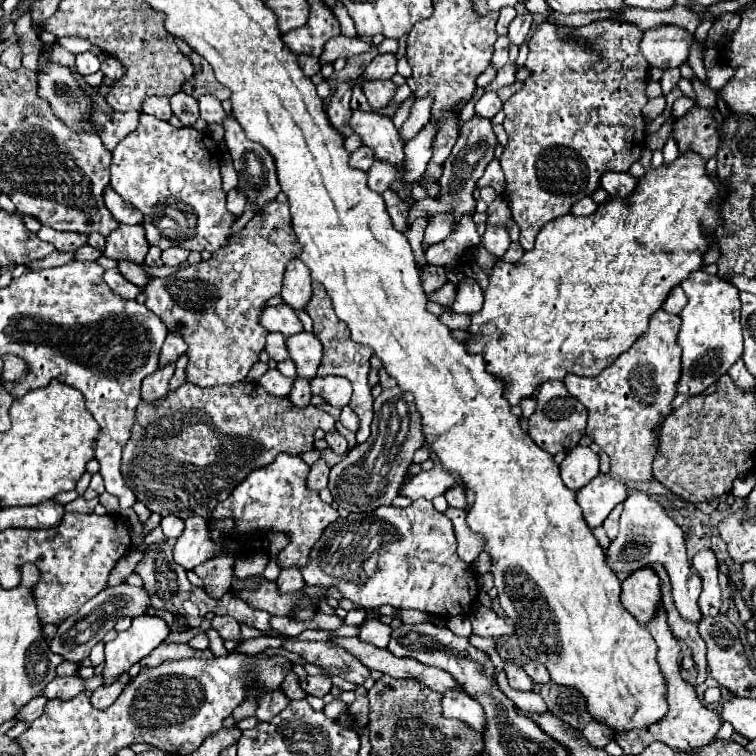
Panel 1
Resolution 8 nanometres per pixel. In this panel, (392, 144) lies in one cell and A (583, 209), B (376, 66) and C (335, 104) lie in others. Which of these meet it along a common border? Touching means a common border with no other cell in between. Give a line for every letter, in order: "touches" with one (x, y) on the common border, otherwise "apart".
A: apart
B: apart
C: touches (349, 123)

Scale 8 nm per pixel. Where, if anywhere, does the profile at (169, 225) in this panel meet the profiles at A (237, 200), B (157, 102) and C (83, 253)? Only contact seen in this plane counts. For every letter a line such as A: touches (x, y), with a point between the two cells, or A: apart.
A: touches (227, 208)
B: touches (155, 117)
C: apart

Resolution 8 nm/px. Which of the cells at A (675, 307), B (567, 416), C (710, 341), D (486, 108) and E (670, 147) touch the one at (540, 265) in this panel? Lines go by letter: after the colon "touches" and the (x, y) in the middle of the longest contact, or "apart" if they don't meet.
A: touches (668, 294)
B: touches (550, 379)
C: touches (690, 273)
D: apart
E: touches (672, 161)

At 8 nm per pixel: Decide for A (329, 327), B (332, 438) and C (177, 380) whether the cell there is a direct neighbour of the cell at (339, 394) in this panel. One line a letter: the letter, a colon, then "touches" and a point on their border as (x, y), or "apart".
A: touches (345, 378)
B: apart
C: apart

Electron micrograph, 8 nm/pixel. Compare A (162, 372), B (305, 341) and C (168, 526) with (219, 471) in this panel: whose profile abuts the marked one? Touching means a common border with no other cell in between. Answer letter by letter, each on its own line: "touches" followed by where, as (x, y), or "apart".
A: touches (157, 399)
B: apart
C: touches (175, 516)

